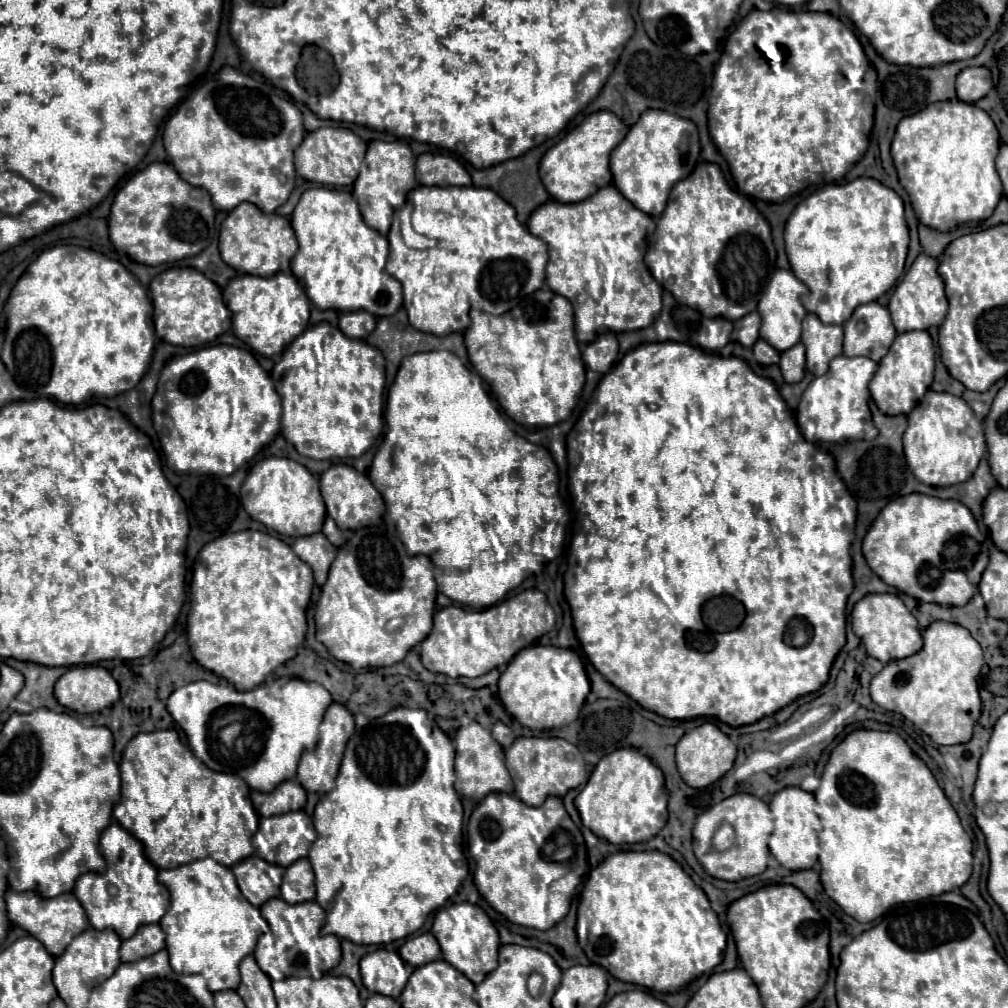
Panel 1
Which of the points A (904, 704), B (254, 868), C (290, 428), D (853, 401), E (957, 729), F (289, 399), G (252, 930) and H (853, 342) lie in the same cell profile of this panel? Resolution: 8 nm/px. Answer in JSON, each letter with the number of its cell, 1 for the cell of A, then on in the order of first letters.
{"A":1,"B":2,"C":3,"D":4,"E":1,"F":3,"G":5,"H":6}

